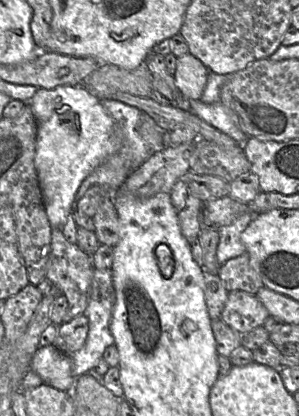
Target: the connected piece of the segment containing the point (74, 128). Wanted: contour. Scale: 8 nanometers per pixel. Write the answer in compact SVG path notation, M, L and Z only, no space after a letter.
M82 85L37 88L28 104L37 123L35 169L51 227L61 229L70 215L81 183L113 152L115 123L101 100Z

